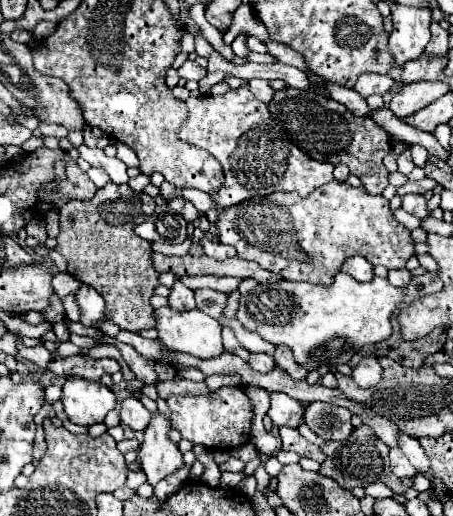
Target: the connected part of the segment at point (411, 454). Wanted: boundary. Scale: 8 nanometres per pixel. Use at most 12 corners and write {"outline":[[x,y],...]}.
{"outline":[[398,434],[398,446],[412,466],[430,472],[430,460],[416,438]]}

